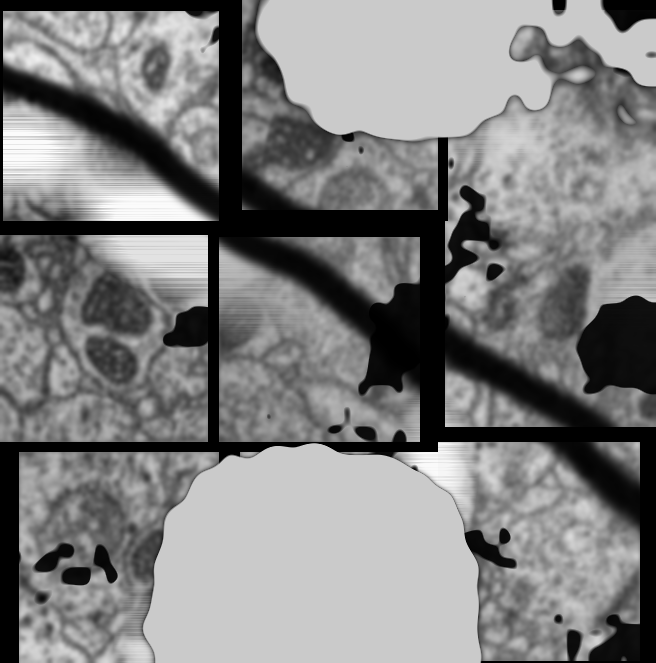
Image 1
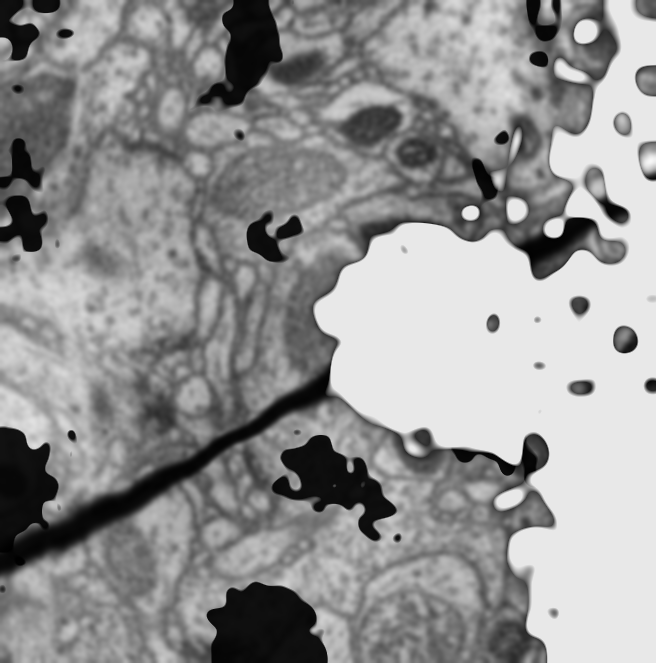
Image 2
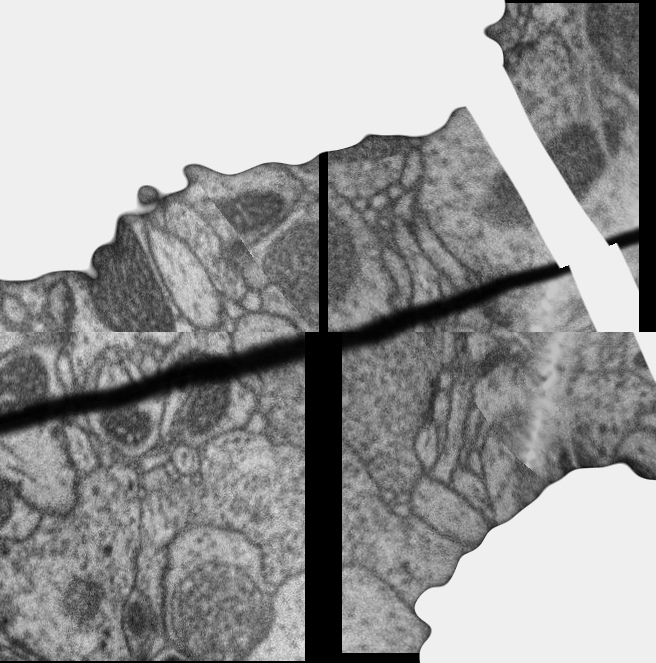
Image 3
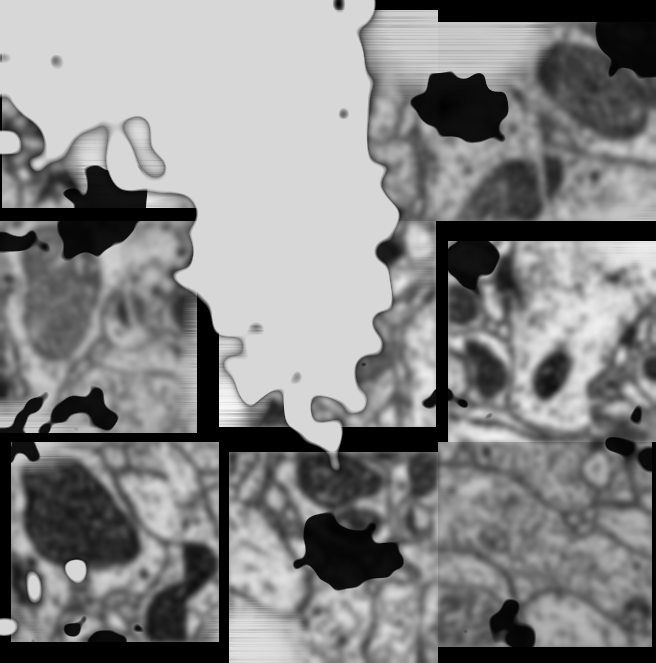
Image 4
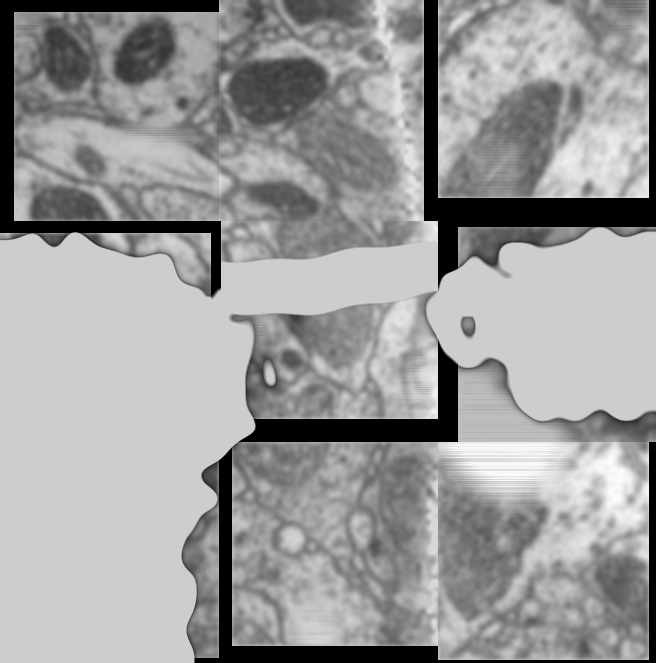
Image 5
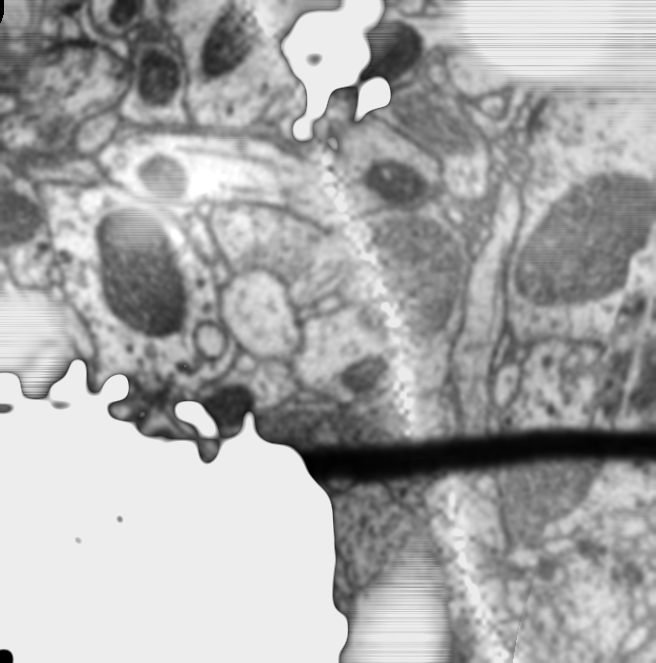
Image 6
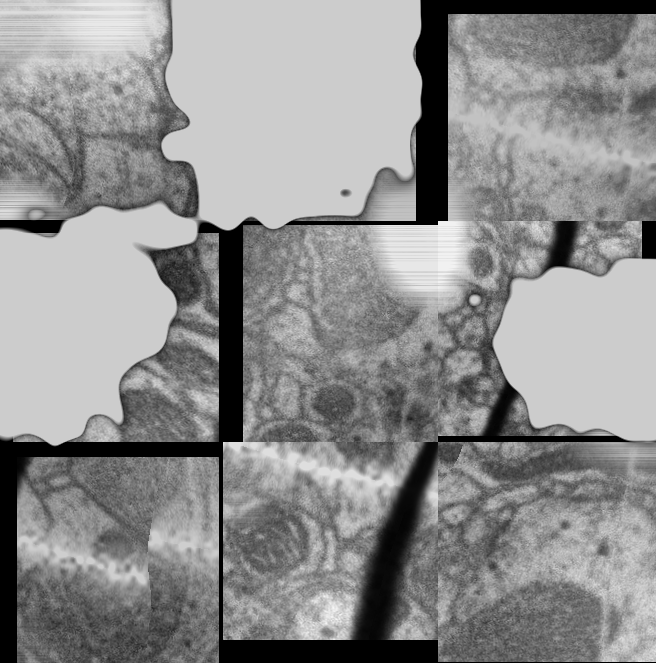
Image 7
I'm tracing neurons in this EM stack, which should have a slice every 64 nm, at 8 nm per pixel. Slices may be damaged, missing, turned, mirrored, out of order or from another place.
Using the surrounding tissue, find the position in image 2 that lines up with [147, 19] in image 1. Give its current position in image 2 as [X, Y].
[543, 103]

